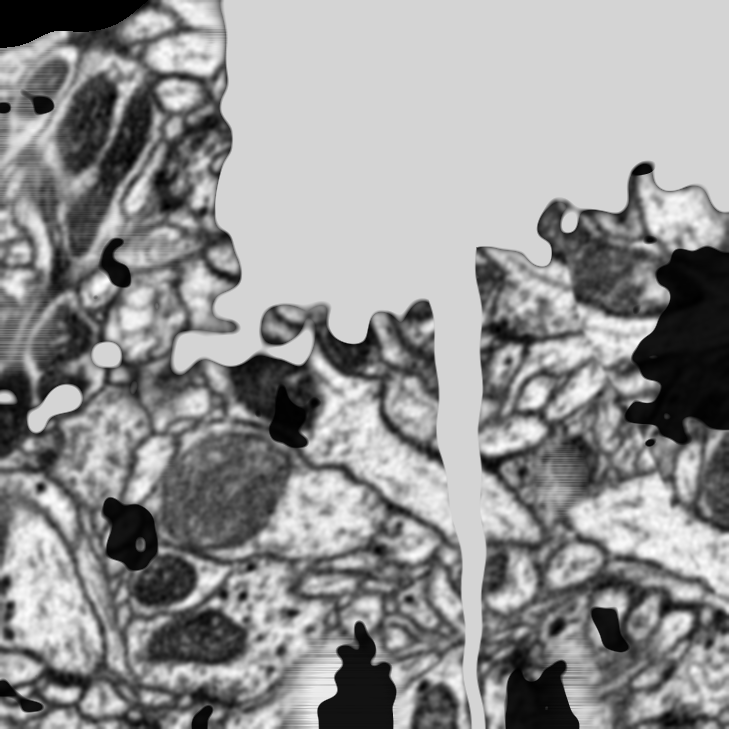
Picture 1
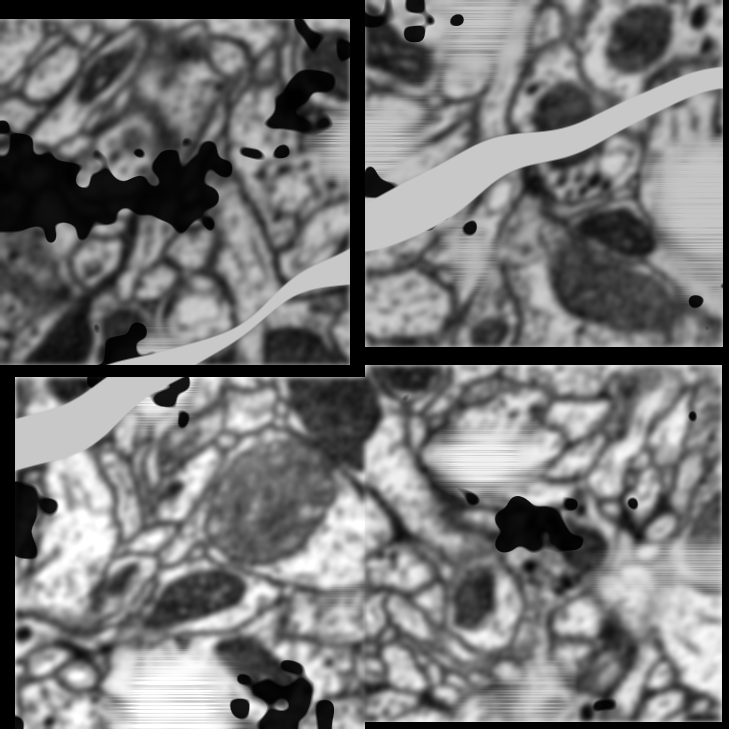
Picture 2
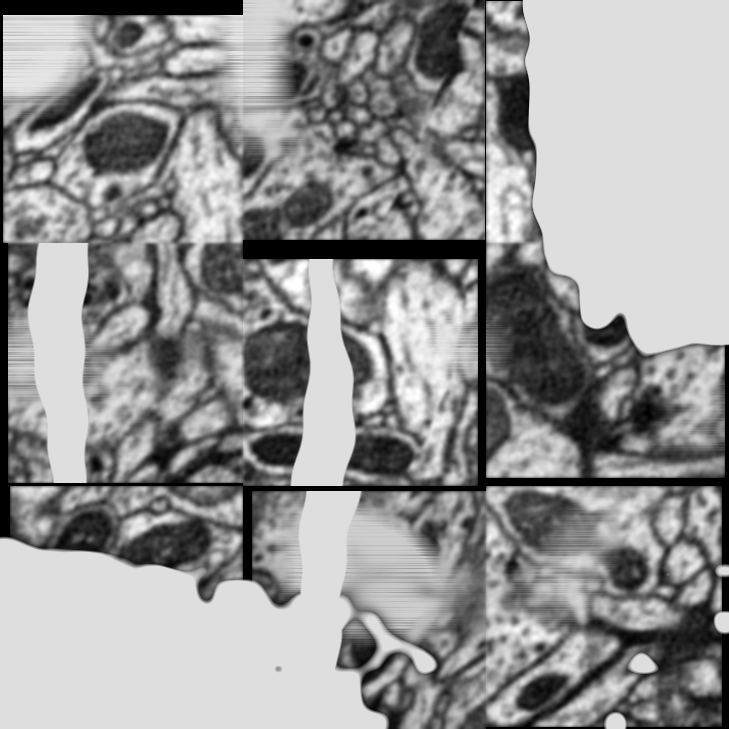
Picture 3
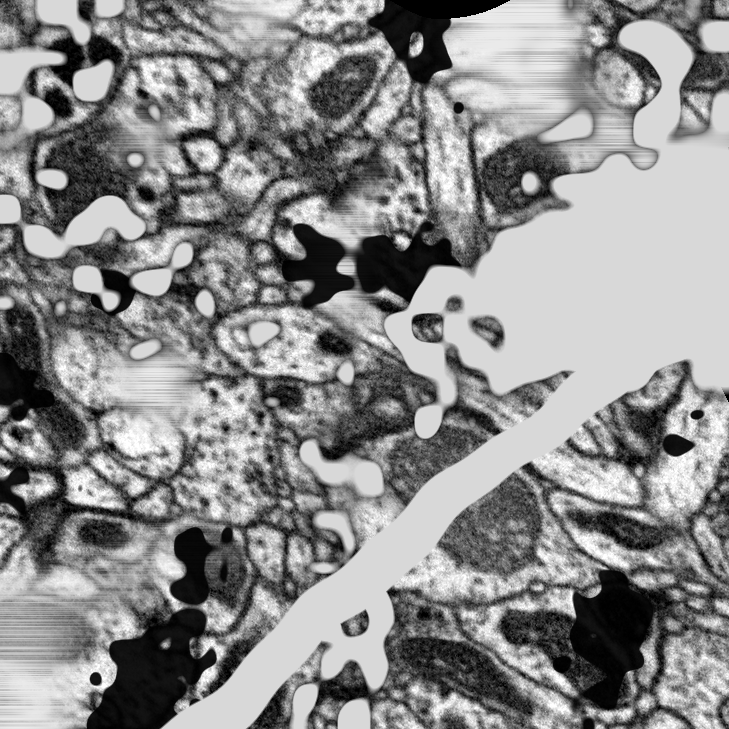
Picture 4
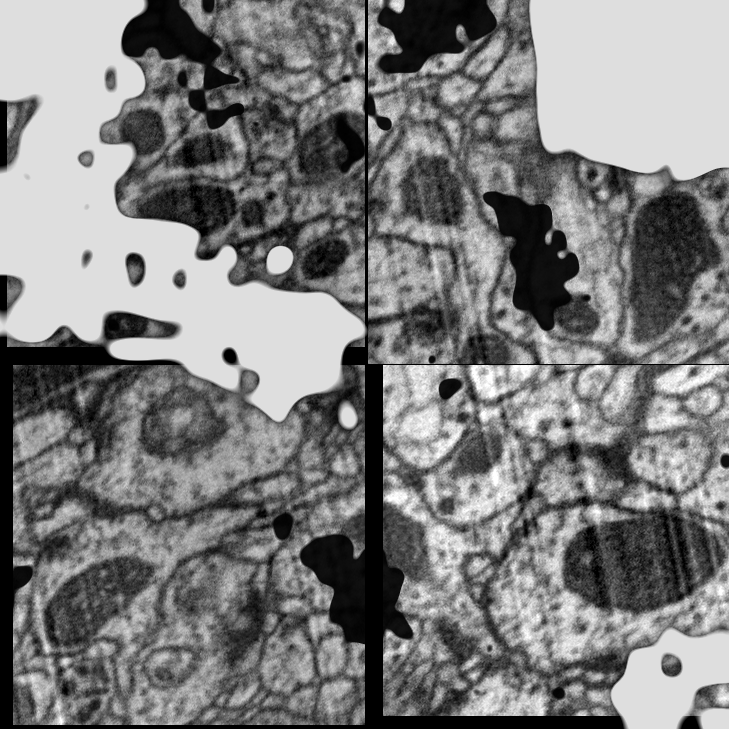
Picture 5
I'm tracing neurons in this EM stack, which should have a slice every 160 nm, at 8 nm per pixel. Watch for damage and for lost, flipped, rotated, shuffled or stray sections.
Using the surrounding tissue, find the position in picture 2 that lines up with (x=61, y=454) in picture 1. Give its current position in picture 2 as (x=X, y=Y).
(x=140, y=456)

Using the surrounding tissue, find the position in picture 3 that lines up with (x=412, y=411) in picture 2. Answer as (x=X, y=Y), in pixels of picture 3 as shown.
(x=618, y=365)

